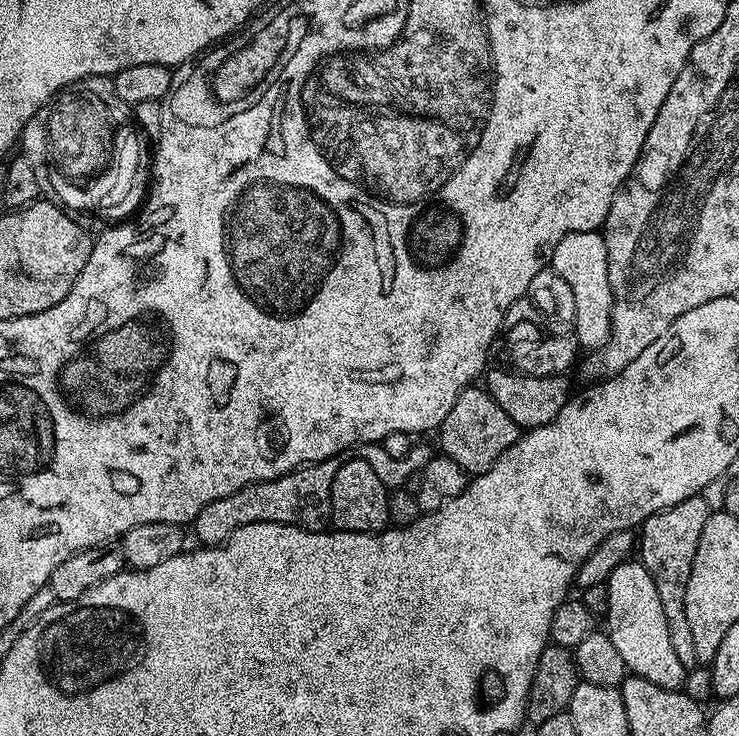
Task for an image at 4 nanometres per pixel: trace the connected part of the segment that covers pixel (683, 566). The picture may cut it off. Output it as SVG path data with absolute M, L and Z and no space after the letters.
M703 495L691 496L673 508L654 514L644 521L638 536L639 551L644 551L642 562L650 578L654 578L654 586L658 586L662 614L666 614L666 622L670 626L670 642L674 646L676 657L686 670L691 670L698 664L690 622L686 622L686 586L690 582L690 570L694 566L694 554L698 550L698 538L702 538L702 530L710 515L710 507L708 508L704 499Z

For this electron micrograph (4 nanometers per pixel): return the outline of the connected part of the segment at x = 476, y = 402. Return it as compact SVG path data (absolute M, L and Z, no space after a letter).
M469 386L462 390L462 394L458 394L454 406L450 406L450 414L446 414L438 429L439 451L458 461L469 474L490 470L494 461L522 434L510 414L506 414L506 410L494 402L492 395L483 387L476 387Z

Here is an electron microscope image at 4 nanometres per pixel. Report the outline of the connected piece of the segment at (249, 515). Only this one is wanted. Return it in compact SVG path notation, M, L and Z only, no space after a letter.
M343 455L331 456L329 460L305 464L295 472L288 472L276 480L260 480L257 484L248 484L226 498L210 502L199 512L194 521L196 536L200 539L197 541L204 546L222 544L235 528L258 522L296 524L299 528L309 528L311 532L327 529L332 514L334 474L338 474L344 462Z

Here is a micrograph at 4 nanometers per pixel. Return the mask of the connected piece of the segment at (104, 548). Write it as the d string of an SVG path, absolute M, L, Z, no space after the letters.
M152 522L143 523L142 526L134 527L131 531L125 533L122 543L109 542L107 544L99 544L93 548L83 548L74 554L70 554L70 558L66 558L66 562L62 562L62 566L58 566L58 570L54 570L54 574L49 578L47 587L52 589L52 595L57 601L73 600L76 596L81 596L86 590L90 590L94 585L100 584L106 578L110 578L114 573L121 571L125 567L124 552L135 569L149 568L156 566L166 559L178 555L185 549L186 540L185 527L181 524L168 522Z

